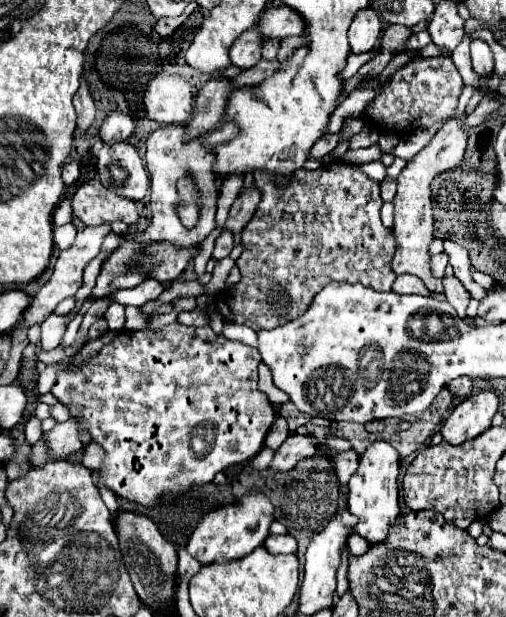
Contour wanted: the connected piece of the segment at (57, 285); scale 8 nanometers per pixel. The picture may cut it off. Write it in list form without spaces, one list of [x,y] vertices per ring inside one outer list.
[[[102,223],[102,225],[96,225],[96,227],[84,227],[82,231],[78,231],[76,235],[76,241],[74,241],[74,247],[68,247],[64,251],[58,253],[58,259],[56,259],[56,265],[54,265],[54,271],[52,271],[52,277],[48,279],[46,285],[40,287],[40,291],[34,295],[30,307],[26,309],[24,313],[24,319],[20,321],[20,325],[34,325],[34,323],[42,323],[54,309],[60,301],[64,301],[66,297],[74,297],[76,291],[80,289],[82,285],[82,271],[84,267],[98,255],[100,247],[102,247],[102,241],[104,237],[110,233],[110,223]]]

